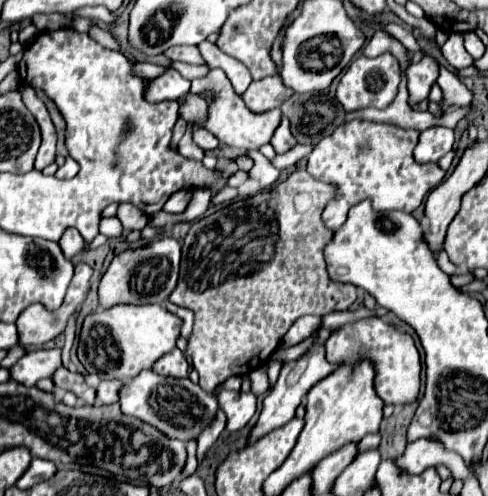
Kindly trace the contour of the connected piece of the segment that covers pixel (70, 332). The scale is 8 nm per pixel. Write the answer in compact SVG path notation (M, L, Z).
M76 312L72 317L70 317L66 329L64 331L65 335L65 344L62 348L62 366L68 368L70 360L70 350L73 346L75 340L75 331L76 331L76 320L79 312Z

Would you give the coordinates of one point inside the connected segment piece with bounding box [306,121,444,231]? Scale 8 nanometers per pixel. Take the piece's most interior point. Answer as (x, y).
(388, 175)

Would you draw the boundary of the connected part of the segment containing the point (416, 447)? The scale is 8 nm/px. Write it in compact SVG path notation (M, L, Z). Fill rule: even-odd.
M420 439L406 447L404 455L398 457L398 465L406 469L408 473L422 473L428 467L446 465L454 479L466 479L468 469L464 465L464 459L458 453L452 453L440 445L436 439Z

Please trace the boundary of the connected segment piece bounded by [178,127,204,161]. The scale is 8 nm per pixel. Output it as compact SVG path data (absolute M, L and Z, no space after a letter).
M190 127L186 129L186 135L180 139L180 143L178 143L178 151L180 153L184 153L184 157L188 157L188 159L196 159L196 161L202 161L202 157L204 157L204 151L192 141L192 135L190 135Z

